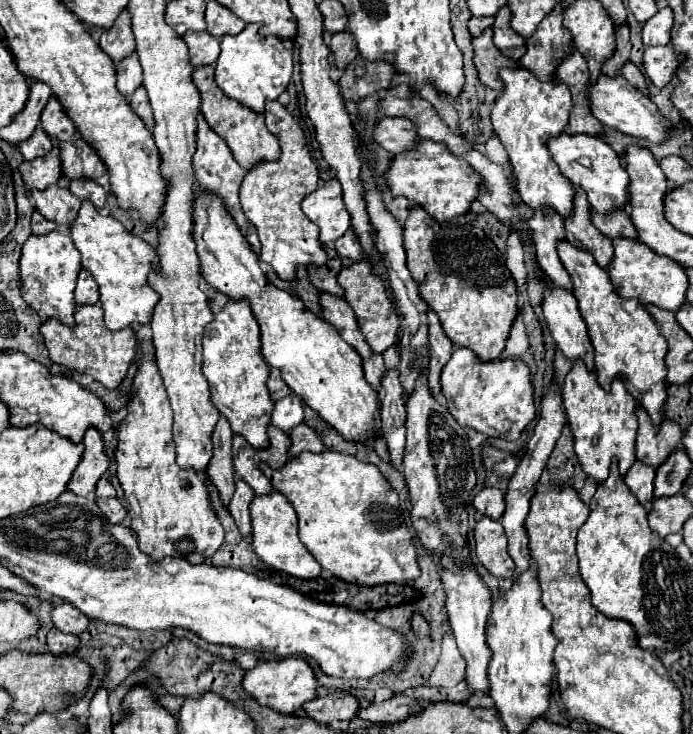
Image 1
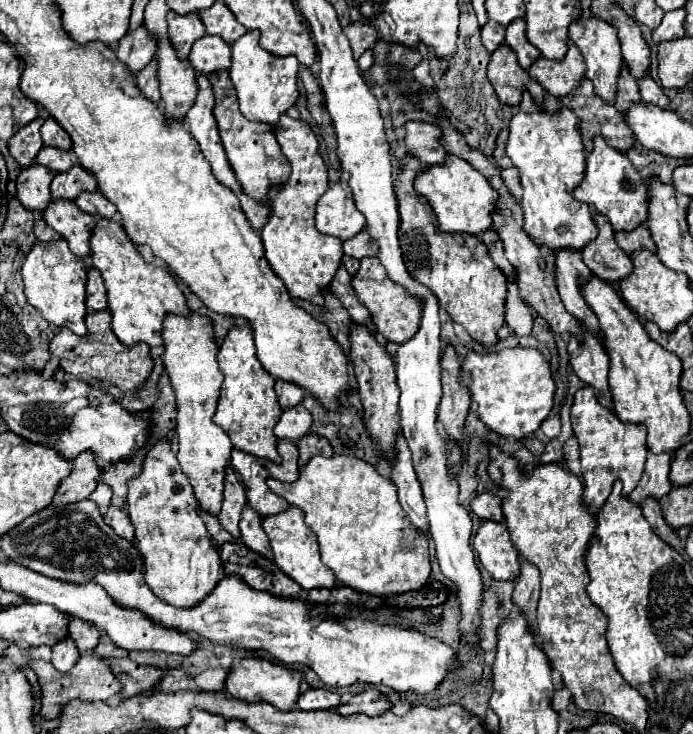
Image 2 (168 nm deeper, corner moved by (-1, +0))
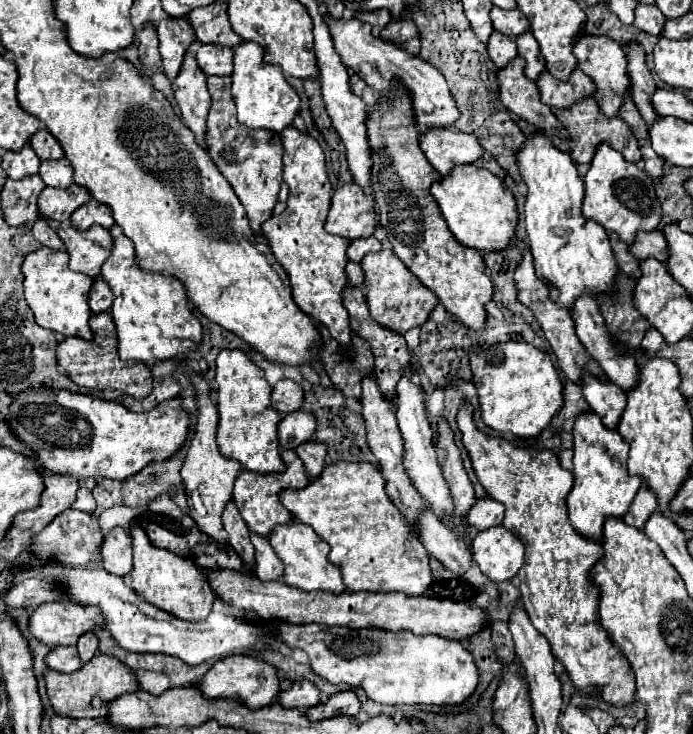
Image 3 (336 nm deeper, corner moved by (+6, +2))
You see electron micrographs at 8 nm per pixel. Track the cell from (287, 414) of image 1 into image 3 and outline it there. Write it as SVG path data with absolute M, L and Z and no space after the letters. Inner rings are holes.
M306 411L288 413L282 417L278 425L280 445L284 449L296 449L298 445L310 441L314 431L316 431L316 419L312 413L306 413Z

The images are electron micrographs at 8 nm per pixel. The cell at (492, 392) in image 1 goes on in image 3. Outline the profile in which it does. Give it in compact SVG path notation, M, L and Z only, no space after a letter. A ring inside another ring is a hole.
M508 341L492 345L486 351L472 353L470 365L480 397L482 419L498 433L536 439L550 425L556 411L564 405L562 383L550 355L528 343Z

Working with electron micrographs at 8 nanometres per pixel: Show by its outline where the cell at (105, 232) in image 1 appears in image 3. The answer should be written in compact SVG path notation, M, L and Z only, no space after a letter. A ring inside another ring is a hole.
M128 237L114 239L114 249L110 261L102 267L102 277L116 295L112 317L118 325L118 353L122 361L138 361L152 367L156 361L182 359L200 349L202 325L192 315L184 283L170 275L140 269Z

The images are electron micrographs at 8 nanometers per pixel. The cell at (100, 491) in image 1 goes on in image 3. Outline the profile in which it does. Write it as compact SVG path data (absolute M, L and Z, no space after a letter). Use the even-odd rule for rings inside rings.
M80 487L80 489L78 489L78 499L72 503L72 509L92 513L92 511L96 509L96 501L94 501L94 497L92 497L92 491L86 489L86 487Z

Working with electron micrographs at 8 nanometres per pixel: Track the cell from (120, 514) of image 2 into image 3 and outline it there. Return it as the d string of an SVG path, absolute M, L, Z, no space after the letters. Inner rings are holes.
M114 527L102 543L102 563L108 573L124 577L132 571L132 539L122 527Z

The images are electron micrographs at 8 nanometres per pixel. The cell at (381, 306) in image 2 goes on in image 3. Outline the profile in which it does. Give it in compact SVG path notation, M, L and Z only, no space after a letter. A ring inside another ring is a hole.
M390 247L370 253L362 259L362 269L366 273L364 285L368 287L368 305L372 317L380 323L386 325L388 329L394 329L396 333L406 333L412 327L420 327L426 323L430 311L436 307L438 297L430 293L410 271L408 267L394 255Z

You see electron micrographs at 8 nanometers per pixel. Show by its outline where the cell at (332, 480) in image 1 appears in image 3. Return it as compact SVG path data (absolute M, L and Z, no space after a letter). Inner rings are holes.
M344 461L328 465L306 489L282 493L282 505L286 505L294 519L310 525L314 533L332 547L330 561L338 563L348 591L402 591L406 595L424 595L434 581L428 553L416 529L388 499L384 477L374 465Z

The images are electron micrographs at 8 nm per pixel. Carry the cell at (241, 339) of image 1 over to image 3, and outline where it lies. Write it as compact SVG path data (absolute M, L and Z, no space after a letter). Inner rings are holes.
M222 351L216 359L216 385L218 385L218 447L226 459L236 459L252 473L284 473L286 465L280 457L278 421L282 415L270 403L270 383L244 351Z

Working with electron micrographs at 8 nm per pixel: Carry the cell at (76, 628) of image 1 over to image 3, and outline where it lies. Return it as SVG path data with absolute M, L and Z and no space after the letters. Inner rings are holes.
M84 633L78 639L78 651L80 651L80 659L84 663L88 663L96 655L96 651L98 651L98 637L94 633Z

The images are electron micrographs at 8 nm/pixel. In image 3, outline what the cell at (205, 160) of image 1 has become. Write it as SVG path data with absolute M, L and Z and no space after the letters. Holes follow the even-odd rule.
M192 49L186 51L178 77L172 81L174 97L182 111L182 121L196 135L196 141L204 145L206 115L210 111L210 93L206 89L206 73L196 63Z

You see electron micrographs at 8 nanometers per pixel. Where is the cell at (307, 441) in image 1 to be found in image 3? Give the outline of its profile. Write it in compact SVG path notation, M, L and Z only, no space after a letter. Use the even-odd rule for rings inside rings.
M306 441L306 445L296 449L298 457L302 459L306 473L310 477L320 477L322 469L324 469L324 459L326 459L326 445L318 443L318 441Z

